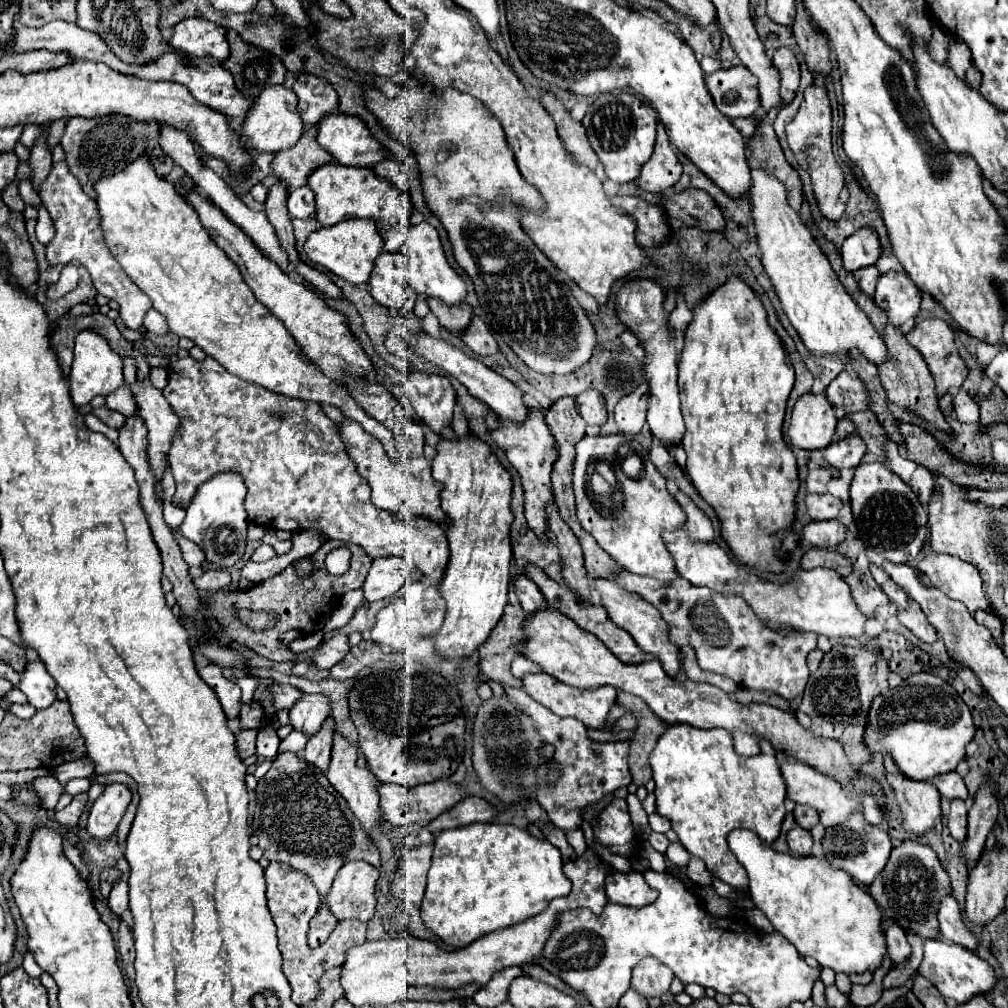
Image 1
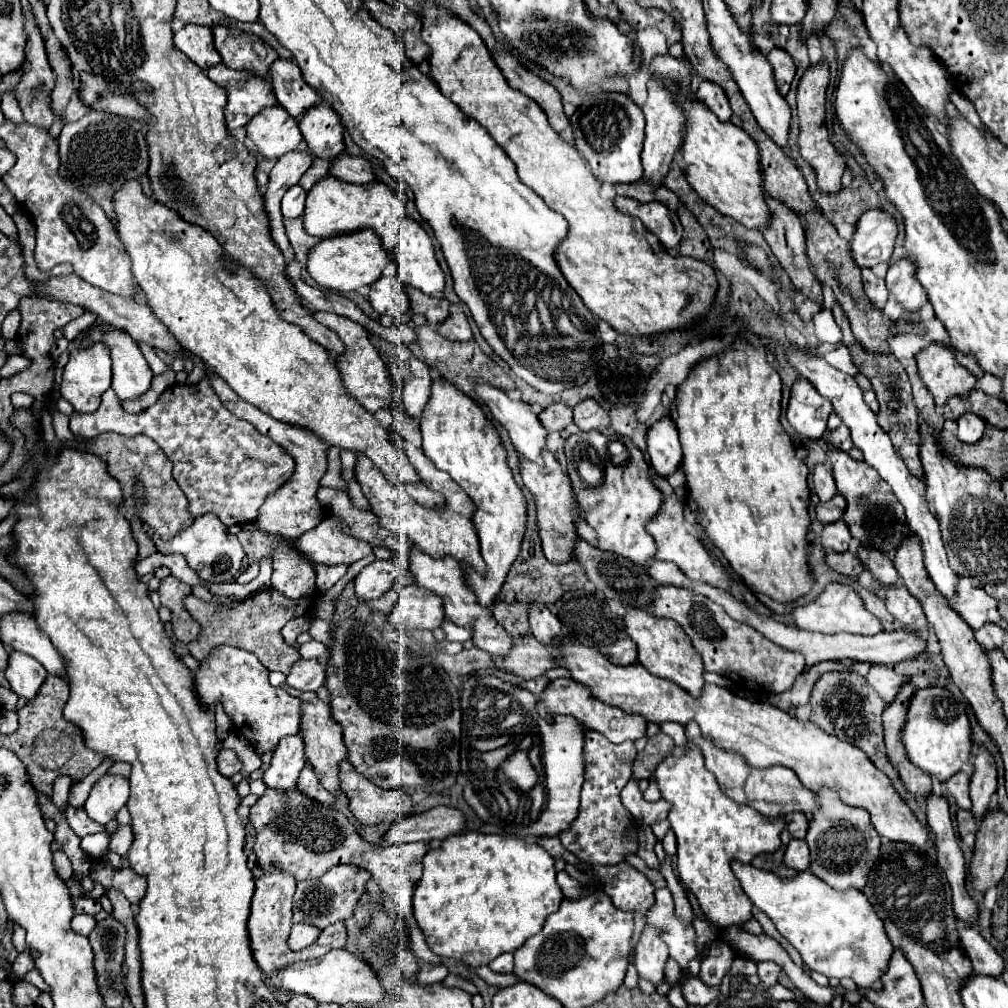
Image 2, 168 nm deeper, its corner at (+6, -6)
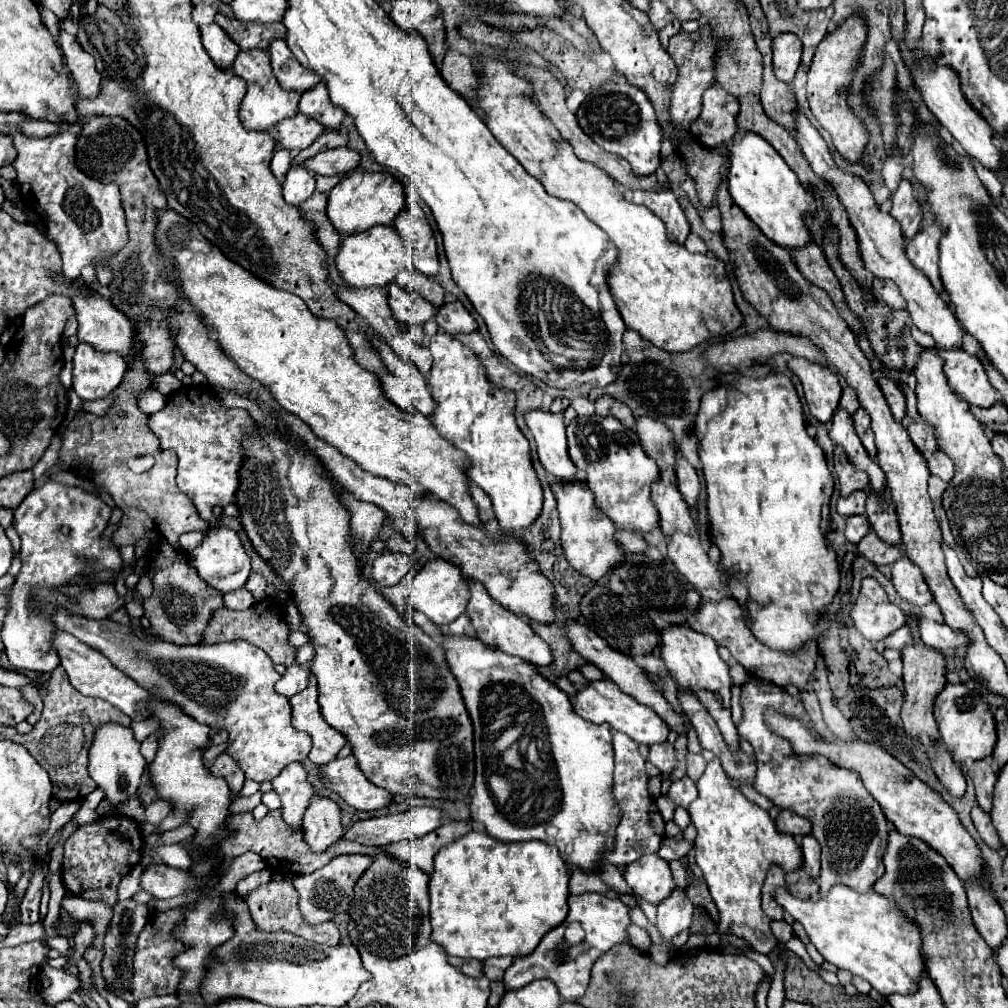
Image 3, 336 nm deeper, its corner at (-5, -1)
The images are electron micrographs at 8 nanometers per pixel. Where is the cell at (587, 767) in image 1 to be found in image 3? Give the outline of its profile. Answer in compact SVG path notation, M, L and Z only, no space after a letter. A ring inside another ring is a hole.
M613 732L613 748L615 748L615 784L613 794L623 810L623 818L617 826L615 850L607 854L609 864L631 864L645 854L657 854L661 842L665 838L665 820L655 804L655 800L647 792L647 774L645 760L637 750L637 742L631 740L623 732Z

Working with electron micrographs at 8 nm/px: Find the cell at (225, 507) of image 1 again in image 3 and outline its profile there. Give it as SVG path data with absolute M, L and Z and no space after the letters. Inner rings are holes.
M213 528L205 536L205 540L199 544L199 548L195 548L189 554L189 562L197 568L197 574L201 576L201 580L205 580L205 584L217 588L221 594L235 592L235 590L243 588L249 578L249 572L251 572L249 556L241 546L239 536L229 528Z

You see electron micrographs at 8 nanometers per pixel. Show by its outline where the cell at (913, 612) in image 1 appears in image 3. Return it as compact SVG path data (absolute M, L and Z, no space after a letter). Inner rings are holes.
M899 558L891 568L891 580L907 602L913 606L923 606L933 600L929 586L925 584L925 578L921 576L921 570L907 558Z

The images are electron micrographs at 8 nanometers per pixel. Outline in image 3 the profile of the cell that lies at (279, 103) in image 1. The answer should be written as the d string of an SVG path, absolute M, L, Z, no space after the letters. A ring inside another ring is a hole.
M299 112L297 116L277 124L275 130L283 148L291 152L299 152L309 148L309 144L313 144L313 140L317 140L317 136L325 128L321 128L321 124L317 124L317 120L313 120L311 116L305 116Z

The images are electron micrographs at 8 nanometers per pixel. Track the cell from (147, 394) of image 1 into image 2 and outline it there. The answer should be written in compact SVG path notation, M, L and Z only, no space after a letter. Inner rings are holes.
M98 325L96 329L92 329L88 339L84 339L82 347L90 345L94 341L102 341L104 345L110 347L112 389L116 391L118 401L128 403L128 401L142 397L150 389L150 381L152 381L154 373L150 371L136 341L126 333L112 329L112 325L108 325L108 327Z

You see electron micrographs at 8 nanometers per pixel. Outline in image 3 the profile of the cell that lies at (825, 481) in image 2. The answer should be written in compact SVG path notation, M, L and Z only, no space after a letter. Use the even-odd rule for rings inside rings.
M837 448L835 452L835 472L841 484L841 496L849 496L855 490L863 490L869 484L869 476L865 476L865 472L853 468L853 464L849 464L849 458L845 456L843 450Z

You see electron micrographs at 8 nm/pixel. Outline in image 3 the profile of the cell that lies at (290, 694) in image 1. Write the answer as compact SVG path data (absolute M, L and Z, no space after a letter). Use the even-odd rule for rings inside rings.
M65 610L55 612L55 624L59 630L73 634L81 642L89 644L91 648L107 656L115 668L119 668L139 686L151 692L153 698L177 704L183 712L187 712L187 716L207 724L211 728L211 734L225 730L229 734L225 752L237 760L245 778L255 782L265 782L265 780L271 782L291 762L301 762L307 758L311 750L311 738L305 736L305 732L299 732L291 726L291 704L285 696L279 696L273 688L273 684L281 678L281 674L275 670L271 658L261 648L251 646L245 640L211 644L211 646L207 644L177 646L171 642L145 640L145 638L137 638L131 632L131 628L125 624L117 624L113 620L85 620L81 616L69 616Z

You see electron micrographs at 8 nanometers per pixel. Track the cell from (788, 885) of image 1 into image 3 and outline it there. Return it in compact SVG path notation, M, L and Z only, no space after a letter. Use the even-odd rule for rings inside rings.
M833 886L827 898L819 902L799 900L785 888L777 888L775 900L803 924L809 940L827 962L865 978L883 996L913 994L919 990L919 982L927 974L921 956L921 930L913 920L901 916L893 898L873 890L859 894L847 886Z

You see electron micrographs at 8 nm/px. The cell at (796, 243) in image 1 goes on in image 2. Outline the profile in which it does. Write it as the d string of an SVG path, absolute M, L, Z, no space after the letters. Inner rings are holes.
M804 297L804 301L800 305L794 305L794 313L802 319L804 325L808 325L812 321L812 317L820 311L822 311L822 305L816 301L810 301L810 297Z

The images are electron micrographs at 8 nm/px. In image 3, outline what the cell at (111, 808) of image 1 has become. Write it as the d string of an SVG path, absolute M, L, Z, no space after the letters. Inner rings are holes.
M105 722L101 728L97 728L93 736L93 744L89 748L89 776L97 782L97 786L105 792L105 798L113 802L113 806L119 806L125 802L131 794L137 792L143 770L147 762L139 752L139 742L133 736L133 730L127 726L121 726L117 722Z

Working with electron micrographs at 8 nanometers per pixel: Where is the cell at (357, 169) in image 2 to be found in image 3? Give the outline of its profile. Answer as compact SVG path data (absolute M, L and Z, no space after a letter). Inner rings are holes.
M343 146L343 148L319 152L317 156L305 160L303 168L311 170L313 174L333 176L333 174L341 174L341 172L351 172L353 168L357 168L357 164L359 164L359 152Z

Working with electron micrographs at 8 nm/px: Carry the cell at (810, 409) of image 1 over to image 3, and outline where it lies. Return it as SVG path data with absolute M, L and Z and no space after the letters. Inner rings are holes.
M791 358L787 366L801 380L811 414L819 422L827 424L833 418L835 408L839 406L843 390L839 376L831 368L821 368L821 364L813 364L813 360Z

